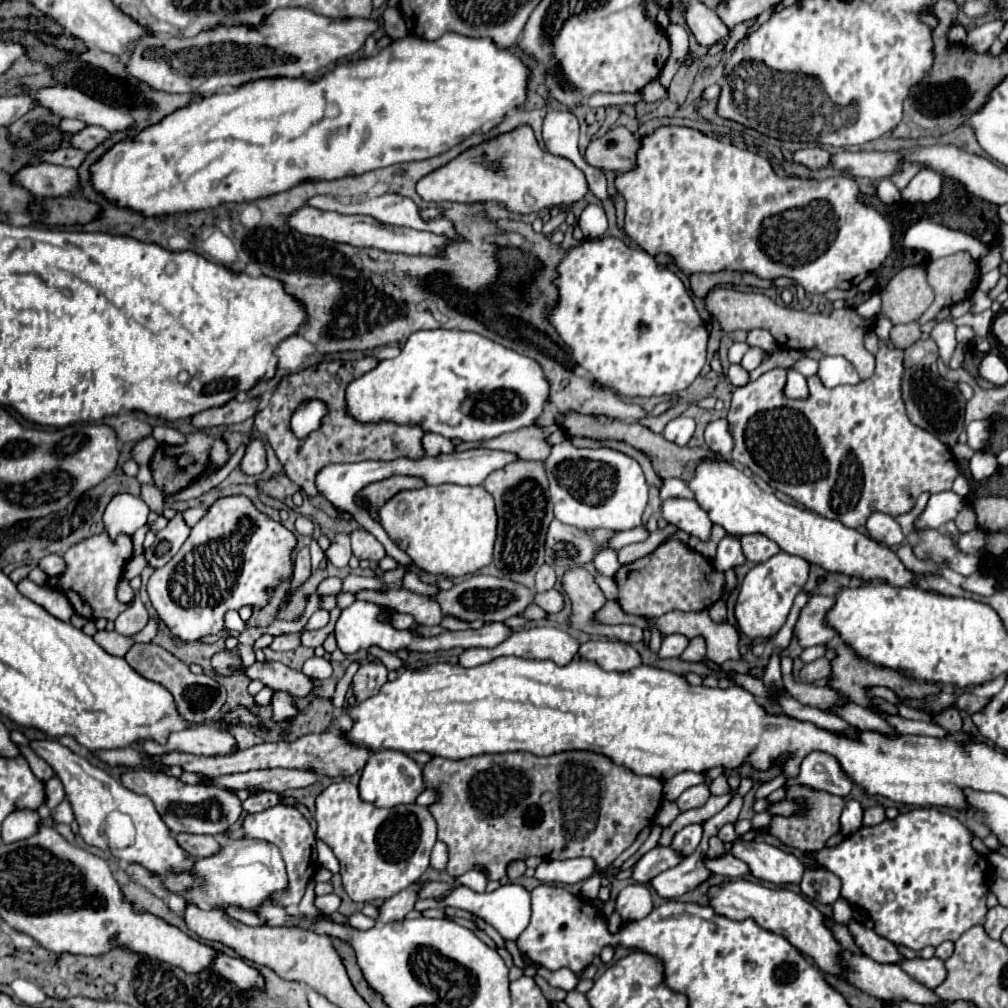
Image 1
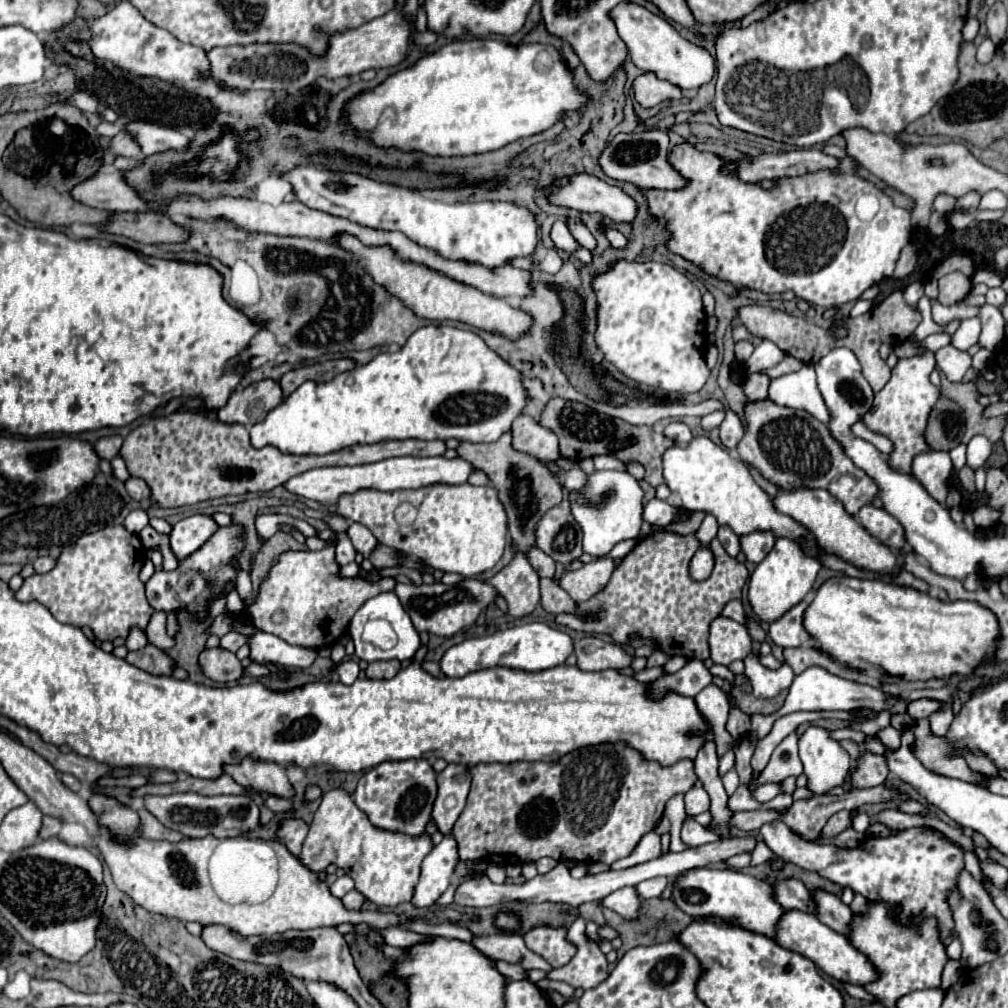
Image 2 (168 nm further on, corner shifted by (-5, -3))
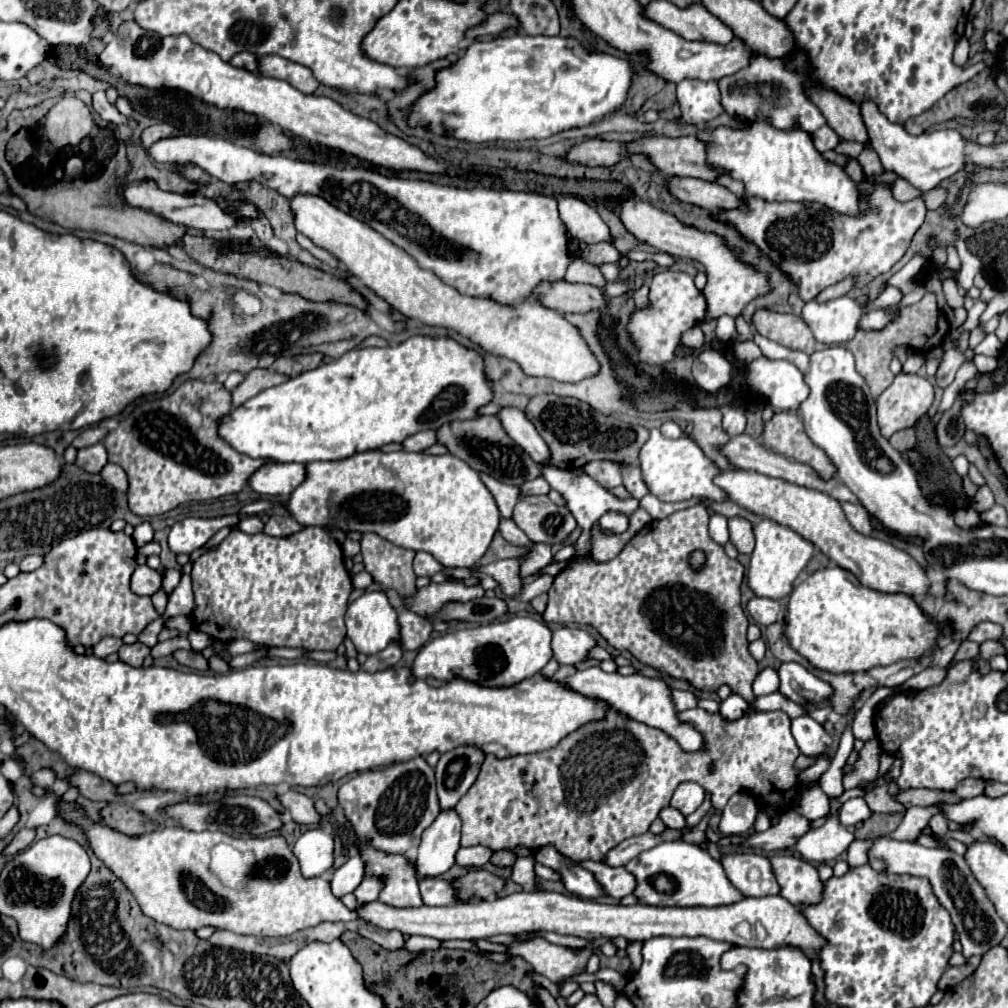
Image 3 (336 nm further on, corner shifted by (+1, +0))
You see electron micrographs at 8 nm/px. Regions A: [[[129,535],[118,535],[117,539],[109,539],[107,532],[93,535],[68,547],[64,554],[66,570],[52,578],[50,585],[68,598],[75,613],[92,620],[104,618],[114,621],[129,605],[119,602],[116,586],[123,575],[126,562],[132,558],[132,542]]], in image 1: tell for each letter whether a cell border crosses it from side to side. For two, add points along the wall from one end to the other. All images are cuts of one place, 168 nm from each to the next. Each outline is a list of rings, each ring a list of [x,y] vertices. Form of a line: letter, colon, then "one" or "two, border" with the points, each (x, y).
A: one

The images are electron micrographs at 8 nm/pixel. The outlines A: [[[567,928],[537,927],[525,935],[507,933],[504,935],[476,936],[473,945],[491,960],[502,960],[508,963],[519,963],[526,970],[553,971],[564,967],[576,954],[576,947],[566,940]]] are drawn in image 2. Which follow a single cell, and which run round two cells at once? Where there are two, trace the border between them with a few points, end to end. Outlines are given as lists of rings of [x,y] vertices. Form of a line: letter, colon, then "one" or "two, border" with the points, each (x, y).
A: two, border (523, 935), (525, 943), (555, 967)

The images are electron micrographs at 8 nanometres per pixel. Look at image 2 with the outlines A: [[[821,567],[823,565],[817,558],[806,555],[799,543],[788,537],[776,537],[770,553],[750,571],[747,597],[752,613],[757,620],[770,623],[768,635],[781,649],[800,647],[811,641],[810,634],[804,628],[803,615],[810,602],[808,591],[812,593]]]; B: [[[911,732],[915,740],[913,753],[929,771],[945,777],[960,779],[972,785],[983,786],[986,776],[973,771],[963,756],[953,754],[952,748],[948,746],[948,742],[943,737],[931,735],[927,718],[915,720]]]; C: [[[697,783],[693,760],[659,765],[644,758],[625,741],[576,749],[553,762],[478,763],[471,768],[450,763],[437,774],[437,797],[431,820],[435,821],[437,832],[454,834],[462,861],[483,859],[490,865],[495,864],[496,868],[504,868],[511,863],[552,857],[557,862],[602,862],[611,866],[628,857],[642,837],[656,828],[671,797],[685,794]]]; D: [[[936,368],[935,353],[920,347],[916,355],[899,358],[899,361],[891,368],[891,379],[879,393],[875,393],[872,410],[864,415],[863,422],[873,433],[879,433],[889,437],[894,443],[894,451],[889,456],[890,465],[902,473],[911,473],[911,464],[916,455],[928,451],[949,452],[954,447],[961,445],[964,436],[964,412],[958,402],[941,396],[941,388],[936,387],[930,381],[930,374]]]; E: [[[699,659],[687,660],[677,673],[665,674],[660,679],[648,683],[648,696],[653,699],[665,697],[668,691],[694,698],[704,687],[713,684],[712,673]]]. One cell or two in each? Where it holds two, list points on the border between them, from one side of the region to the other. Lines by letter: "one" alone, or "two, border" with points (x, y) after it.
A: two, border (807, 597), (787, 609), (776, 620), (769, 622)
B: one
C: two, border (469, 768), (471, 776), (469, 792), (463, 809), (451, 831)
D: two, border (940, 395), (929, 412), (927, 423), (923, 430), (925, 443), (930, 449)
E: one

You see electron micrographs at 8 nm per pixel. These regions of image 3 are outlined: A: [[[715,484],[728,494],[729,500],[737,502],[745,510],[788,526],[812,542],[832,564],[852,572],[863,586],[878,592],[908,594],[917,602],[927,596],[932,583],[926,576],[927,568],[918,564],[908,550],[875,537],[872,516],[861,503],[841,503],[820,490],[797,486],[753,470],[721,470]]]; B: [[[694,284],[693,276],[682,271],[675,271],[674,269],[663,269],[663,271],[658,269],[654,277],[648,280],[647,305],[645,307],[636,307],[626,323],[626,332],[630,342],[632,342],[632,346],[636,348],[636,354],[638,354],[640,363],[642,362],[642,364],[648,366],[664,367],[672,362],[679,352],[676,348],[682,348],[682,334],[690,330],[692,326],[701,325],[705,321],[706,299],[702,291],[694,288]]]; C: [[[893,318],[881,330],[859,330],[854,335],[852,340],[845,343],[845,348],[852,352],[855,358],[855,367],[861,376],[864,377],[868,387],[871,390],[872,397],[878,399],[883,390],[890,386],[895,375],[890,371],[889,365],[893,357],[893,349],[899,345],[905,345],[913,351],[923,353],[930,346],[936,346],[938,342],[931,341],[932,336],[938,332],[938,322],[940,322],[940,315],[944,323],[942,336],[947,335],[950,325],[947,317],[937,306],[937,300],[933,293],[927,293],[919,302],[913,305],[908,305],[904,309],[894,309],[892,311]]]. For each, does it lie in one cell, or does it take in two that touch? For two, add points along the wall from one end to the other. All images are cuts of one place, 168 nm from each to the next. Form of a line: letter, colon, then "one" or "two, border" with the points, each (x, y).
A: two, border (842, 503), (841, 510), (847, 521), (857, 531), (865, 535), (873, 535)
B: one
C: one

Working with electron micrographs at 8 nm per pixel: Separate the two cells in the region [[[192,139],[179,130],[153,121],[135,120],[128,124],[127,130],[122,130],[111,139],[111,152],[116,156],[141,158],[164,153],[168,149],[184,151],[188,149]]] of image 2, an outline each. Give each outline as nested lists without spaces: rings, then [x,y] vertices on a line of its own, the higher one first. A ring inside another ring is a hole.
[[[132,121],[128,124],[127,132],[139,143],[139,148],[142,150],[141,156],[146,157],[157,153],[164,153],[168,149],[184,151],[192,143],[192,139],[179,132],[179,130],[157,125],[153,121]]]
[[[122,130],[111,139],[111,152],[116,156],[141,158],[142,150],[127,130]]]

